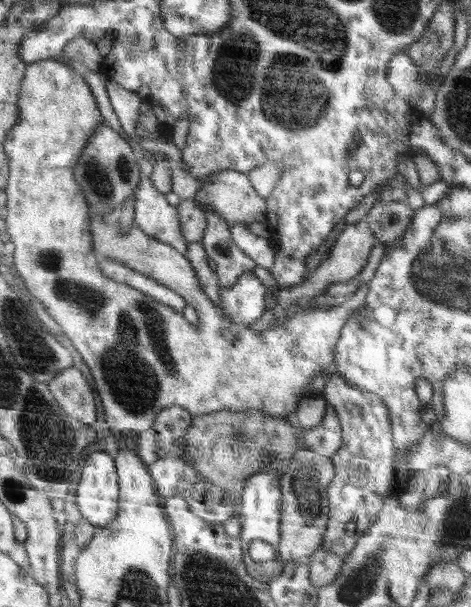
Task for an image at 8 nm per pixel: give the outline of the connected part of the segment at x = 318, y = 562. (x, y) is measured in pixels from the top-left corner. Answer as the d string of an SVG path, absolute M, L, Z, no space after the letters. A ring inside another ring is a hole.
M323 547L317 548L310 558L309 581L317 589L331 584L337 579L337 575L342 573L344 561L339 560L335 553L330 553Z

